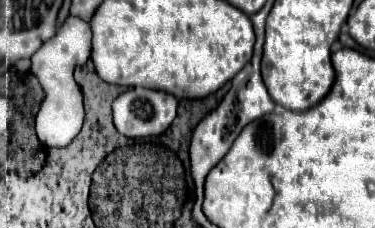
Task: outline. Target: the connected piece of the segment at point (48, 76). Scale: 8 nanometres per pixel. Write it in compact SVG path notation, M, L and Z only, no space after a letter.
M70 16L58 30L54 40L48 40L32 56L32 72L38 76L40 84L46 90L40 109L36 115L36 134L42 144L46 146L68 146L80 132L84 122L84 106L82 106L82 92L72 78L76 66L86 64L92 56L92 30L90 24Z

